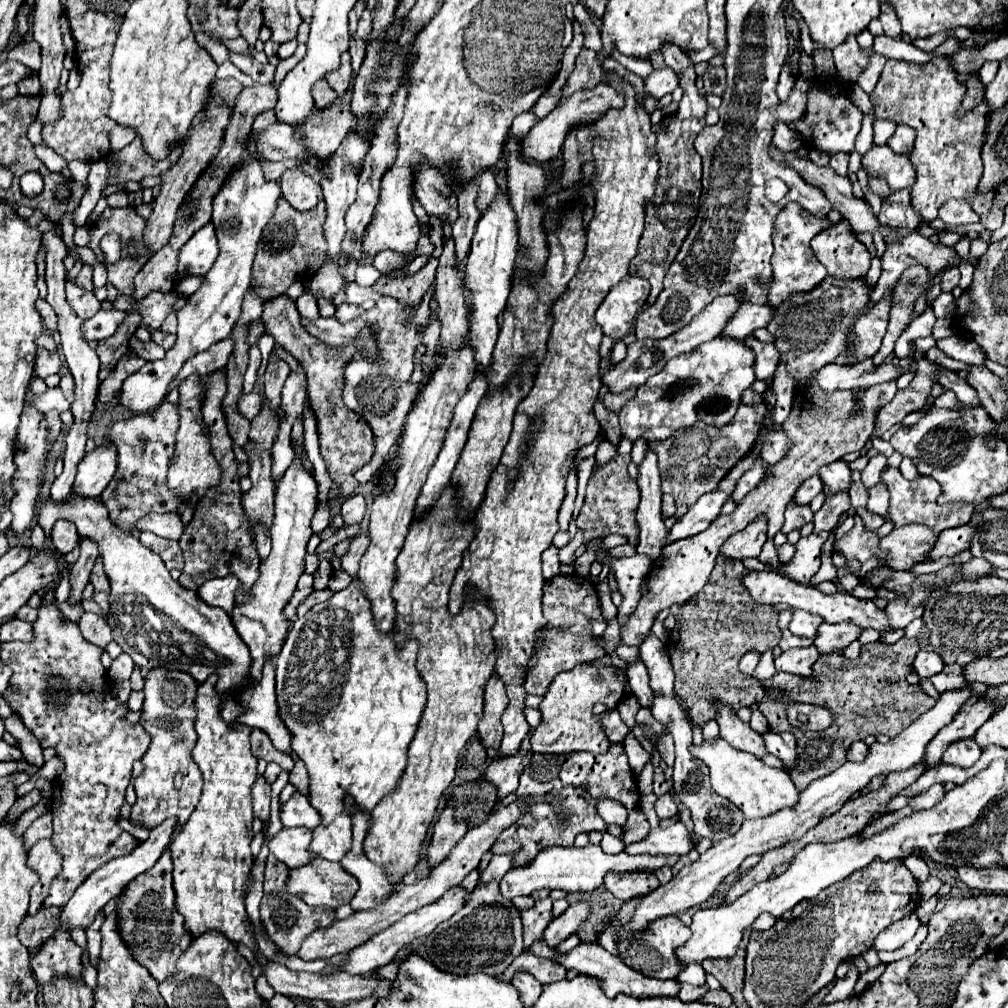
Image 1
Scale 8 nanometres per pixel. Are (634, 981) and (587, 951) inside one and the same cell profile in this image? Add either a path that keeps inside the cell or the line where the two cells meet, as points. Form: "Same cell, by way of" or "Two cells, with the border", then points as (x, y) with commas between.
Same cell, by way of (612, 963)

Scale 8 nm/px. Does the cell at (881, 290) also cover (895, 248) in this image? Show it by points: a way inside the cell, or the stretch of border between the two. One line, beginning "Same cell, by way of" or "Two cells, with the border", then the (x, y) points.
Same cell, by way of (893, 275), (895, 266)

